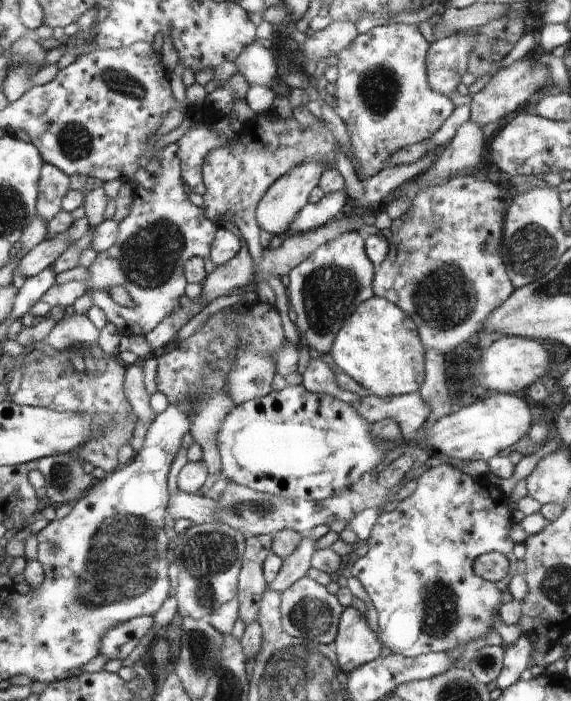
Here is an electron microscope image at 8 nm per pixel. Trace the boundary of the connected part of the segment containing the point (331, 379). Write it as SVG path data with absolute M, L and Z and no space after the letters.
M318 358L310 360L308 368L304 372L302 385L307 391L329 395L334 399L347 402L351 405L353 402L363 399L359 394L342 390L336 382L336 375L332 368L319 360Z

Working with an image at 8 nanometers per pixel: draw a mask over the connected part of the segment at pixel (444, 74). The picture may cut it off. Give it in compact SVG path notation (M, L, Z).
M458 33L429 43L426 57L428 84L440 94L450 97L467 71L475 34Z

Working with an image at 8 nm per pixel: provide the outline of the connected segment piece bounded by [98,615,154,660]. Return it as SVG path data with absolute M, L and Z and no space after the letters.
M148 615L134 617L110 627L105 632L98 655L108 660L124 660L136 648L137 643L154 626L154 618Z

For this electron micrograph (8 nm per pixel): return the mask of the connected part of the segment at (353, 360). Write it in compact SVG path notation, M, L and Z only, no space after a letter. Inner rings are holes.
M371 296L356 308L338 331L330 354L338 371L347 374L370 395L395 397L416 393L424 382L425 346L415 322L394 303Z

